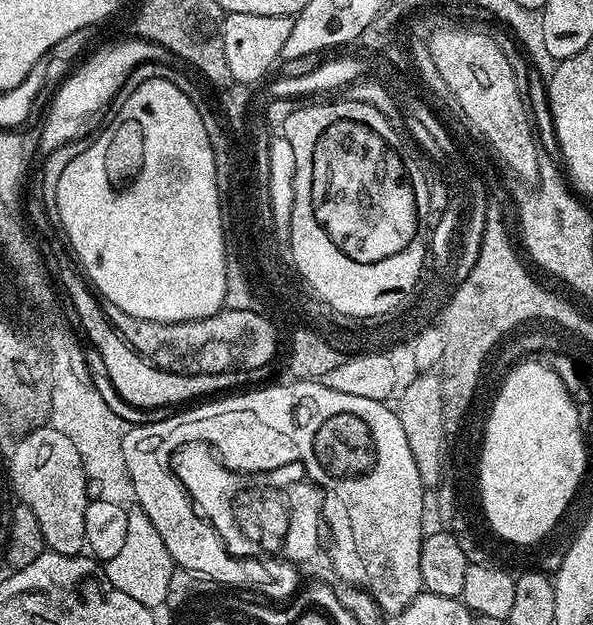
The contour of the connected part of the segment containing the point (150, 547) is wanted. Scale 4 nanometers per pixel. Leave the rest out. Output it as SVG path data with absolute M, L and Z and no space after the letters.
M128 508L127 515L128 527L122 550L113 559L105 562L107 578L109 583L113 583L113 587L117 587L117 591L125 591L125 595L137 599L137 603L148 607L162 606L169 591L169 579L173 568L171 556L161 535L157 535L157 527L149 523L149 515L145 515L143 509Z

